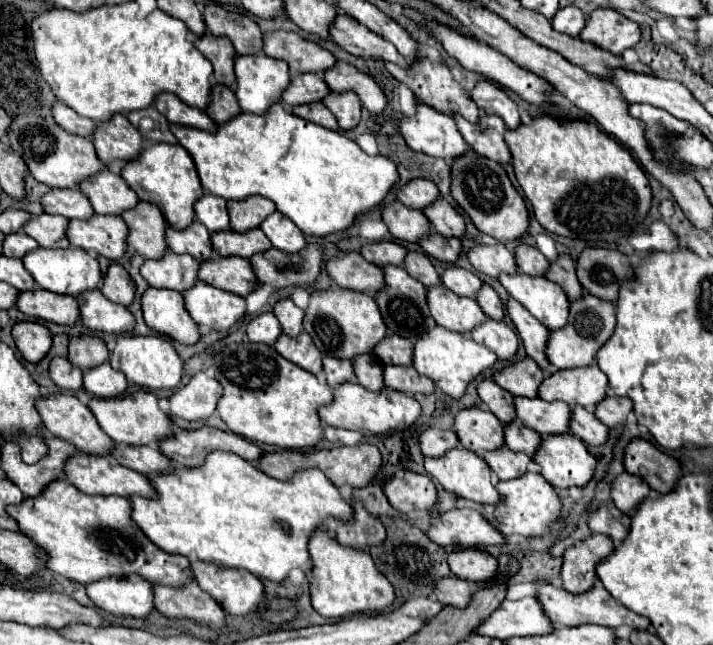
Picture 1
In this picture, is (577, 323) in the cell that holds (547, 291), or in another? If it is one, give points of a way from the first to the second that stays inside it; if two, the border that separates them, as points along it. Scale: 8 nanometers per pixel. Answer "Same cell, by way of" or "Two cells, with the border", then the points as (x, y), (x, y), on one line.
Two cells, with the border (549, 331), (556, 331), (557, 329), (562, 329), (566, 327), (569, 318), (571, 303)

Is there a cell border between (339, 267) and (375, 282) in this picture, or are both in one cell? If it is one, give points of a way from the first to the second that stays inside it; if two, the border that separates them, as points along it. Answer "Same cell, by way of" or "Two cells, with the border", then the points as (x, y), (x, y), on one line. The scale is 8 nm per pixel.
Same cell, by way of (357, 270)

